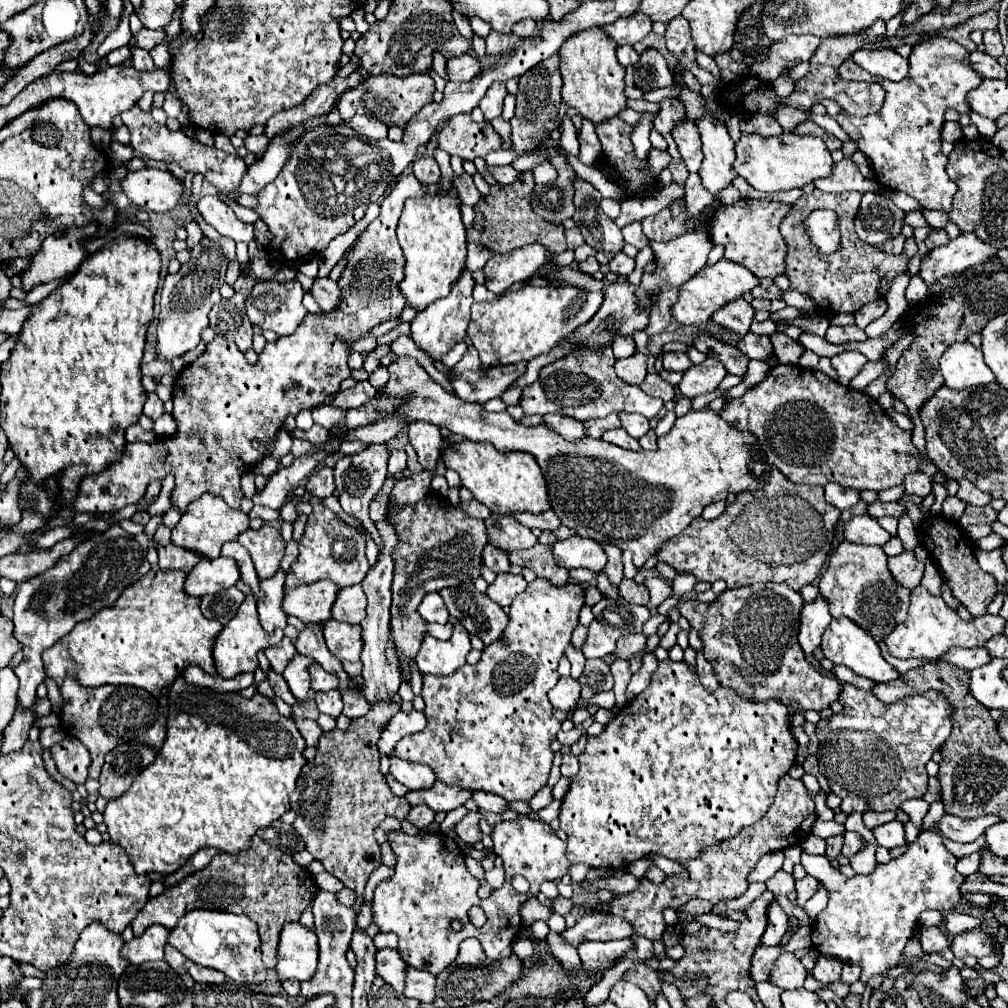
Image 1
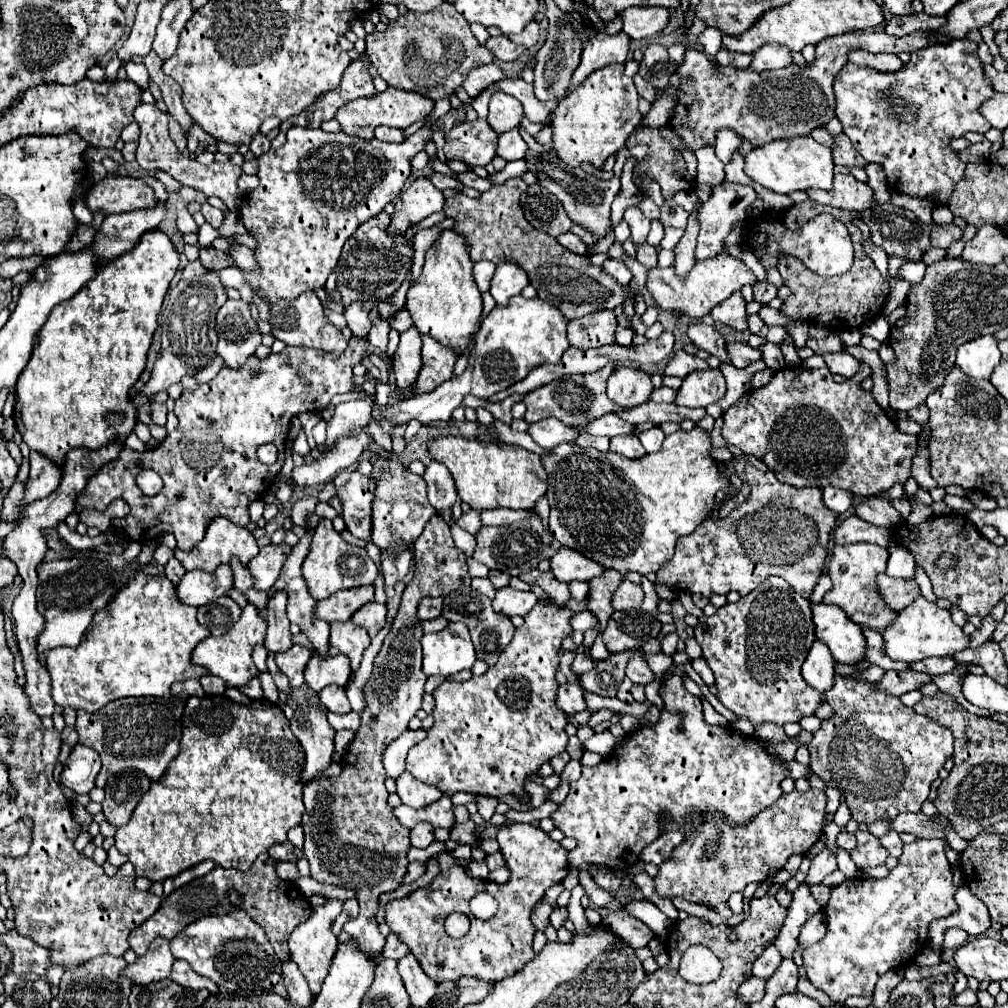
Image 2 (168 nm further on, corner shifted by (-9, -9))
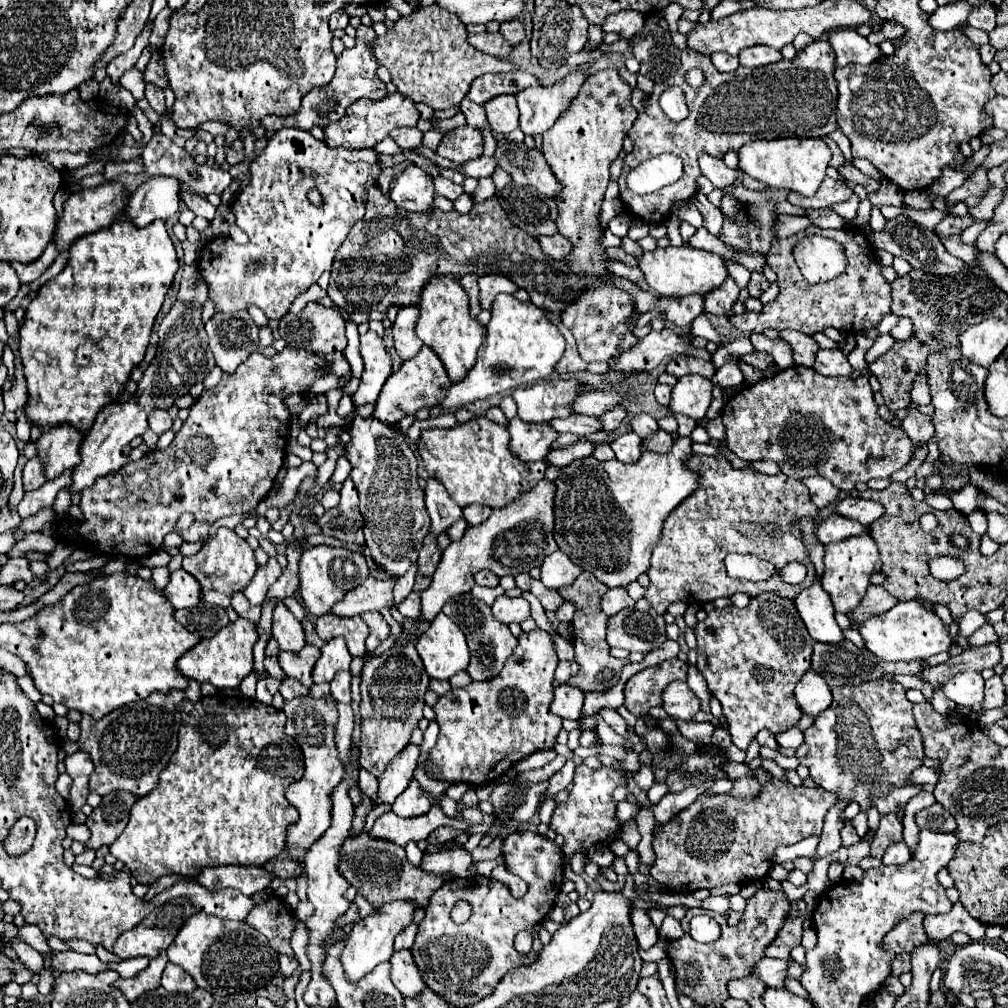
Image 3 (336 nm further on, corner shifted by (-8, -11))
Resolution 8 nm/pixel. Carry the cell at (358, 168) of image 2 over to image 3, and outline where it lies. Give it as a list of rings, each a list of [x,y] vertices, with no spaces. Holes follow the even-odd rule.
[[[283,127],[269,139],[267,147],[249,169],[249,185],[243,187],[231,203],[235,223],[247,233],[249,243],[237,245],[231,237],[215,237],[213,241],[205,243],[199,259],[199,275],[207,283],[209,299],[215,303],[217,311],[231,313],[243,311],[247,305],[257,305],[267,315],[267,319],[281,319],[291,303],[313,283],[317,283],[321,273],[331,271],[337,247],[345,241],[349,229],[363,217],[367,187],[377,181],[381,167],[377,151],[373,149],[333,149],[323,141],[313,139],[307,131]],[[313,187],[323,193],[323,207],[313,207],[309,203],[307,191]]]

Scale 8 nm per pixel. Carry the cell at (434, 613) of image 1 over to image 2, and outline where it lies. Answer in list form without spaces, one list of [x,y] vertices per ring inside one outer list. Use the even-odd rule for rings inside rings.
[[[426,597],[426,599],[422,599],[422,603],[418,605],[418,617],[422,621],[432,621],[432,619],[440,617],[442,615],[440,605],[442,605],[442,597],[436,597],[436,599]]]

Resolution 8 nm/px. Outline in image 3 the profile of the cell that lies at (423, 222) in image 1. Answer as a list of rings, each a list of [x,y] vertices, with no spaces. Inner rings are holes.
[[[433,277],[421,293],[419,307],[421,315],[415,333],[443,361],[451,383],[457,383],[475,365],[477,351],[485,339],[485,327],[469,315],[467,293],[461,289],[455,277]]]

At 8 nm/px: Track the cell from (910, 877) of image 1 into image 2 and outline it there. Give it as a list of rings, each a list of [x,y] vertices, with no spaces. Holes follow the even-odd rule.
[[[916,839],[904,845],[898,865],[884,879],[846,879],[830,893],[826,913],[826,937],[804,953],[804,967],[814,987],[822,989],[834,1003],[842,1003],[850,995],[872,997],[876,981],[890,969],[906,967],[918,951],[928,943],[928,925],[956,911],[956,885],[952,883],[952,867],[944,855],[942,839]]]

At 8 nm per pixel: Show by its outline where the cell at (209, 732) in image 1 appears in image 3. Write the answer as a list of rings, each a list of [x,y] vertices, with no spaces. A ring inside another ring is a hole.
[[[213,695],[213,697],[203,697],[197,703],[191,701],[181,701],[177,705],[177,711],[181,713],[181,727],[179,727],[179,745],[177,751],[173,753],[169,765],[161,771],[159,775],[159,785],[155,791],[151,791],[145,797],[139,797],[131,809],[129,823],[125,831],[115,839],[115,843],[109,845],[109,851],[115,859],[123,861],[131,875],[143,883],[143,885],[153,885],[159,877],[163,875],[183,875],[183,877],[197,877],[203,867],[219,867],[219,865],[265,865],[267,861],[275,859],[283,849],[285,849],[285,831],[291,823],[297,821],[299,813],[291,803],[285,799],[285,791],[293,781],[299,781],[303,777],[305,765],[303,765],[303,753],[301,747],[287,737],[285,733],[285,715],[281,709],[275,709],[273,705],[263,705],[257,699],[247,699],[247,697],[225,697],[225,695]]]

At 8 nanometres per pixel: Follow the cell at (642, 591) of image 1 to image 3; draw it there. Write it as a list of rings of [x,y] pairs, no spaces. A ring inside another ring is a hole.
[[[617,587],[617,589],[609,589],[603,597],[601,597],[601,609],[607,617],[619,613],[625,607],[631,607],[635,601],[627,595],[625,587]]]

